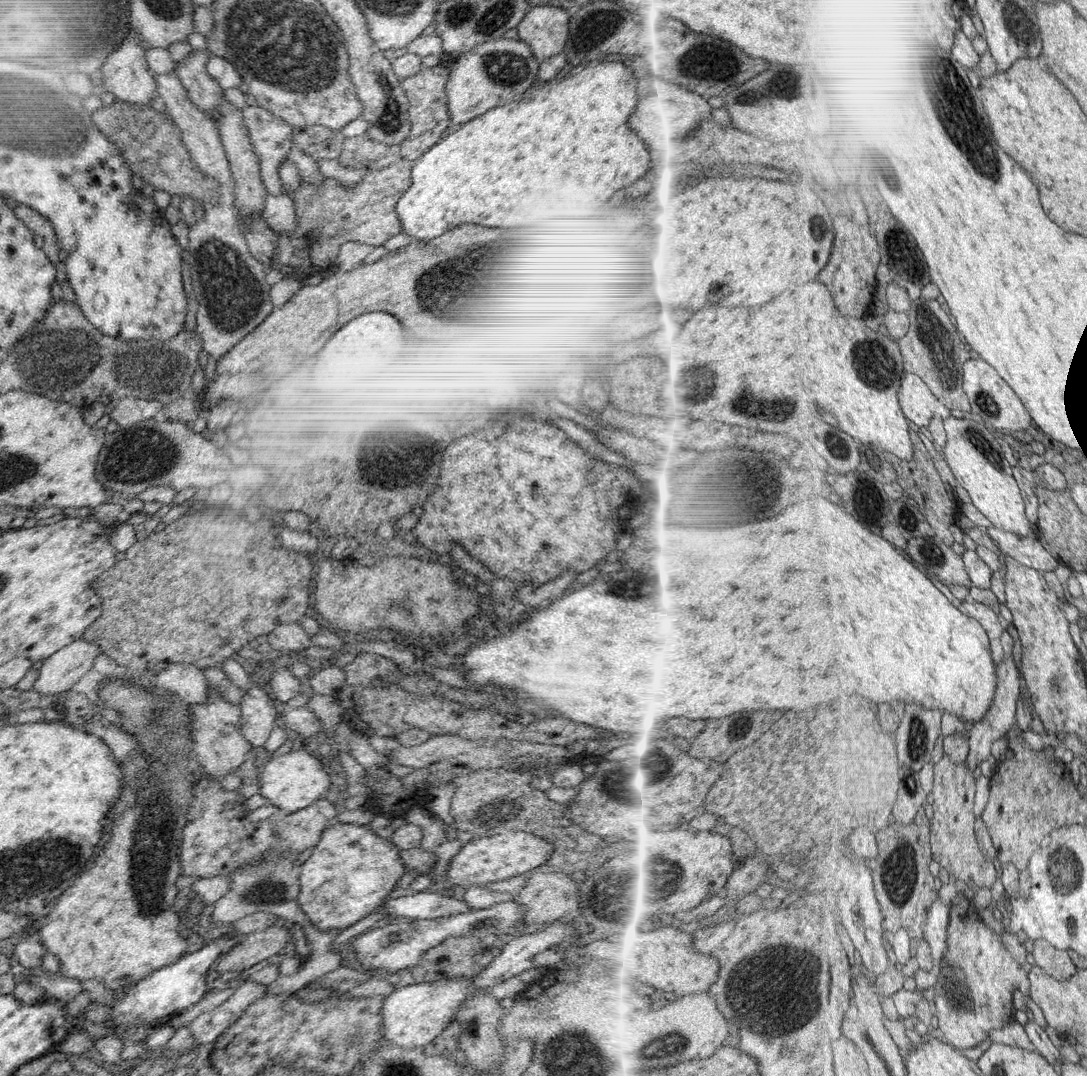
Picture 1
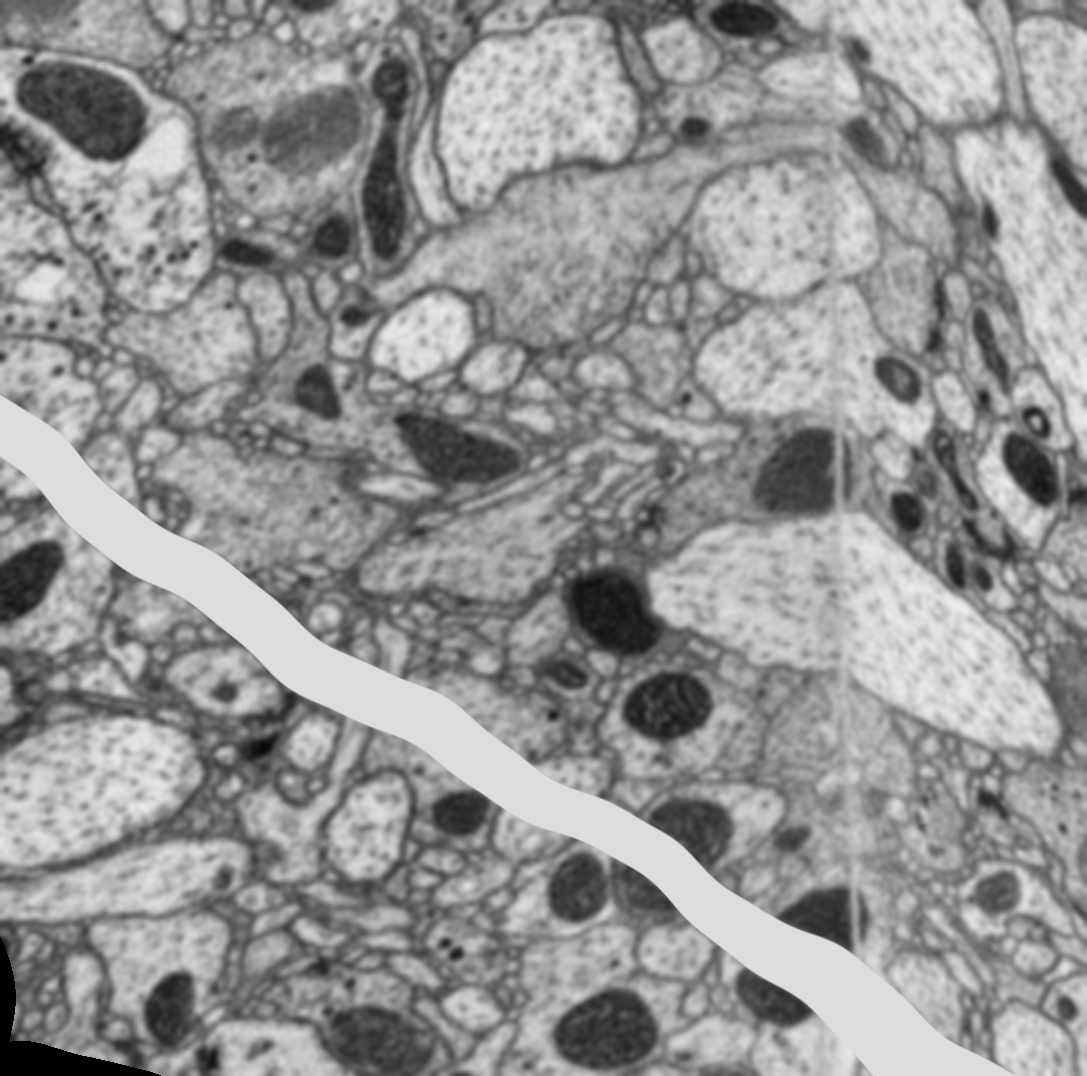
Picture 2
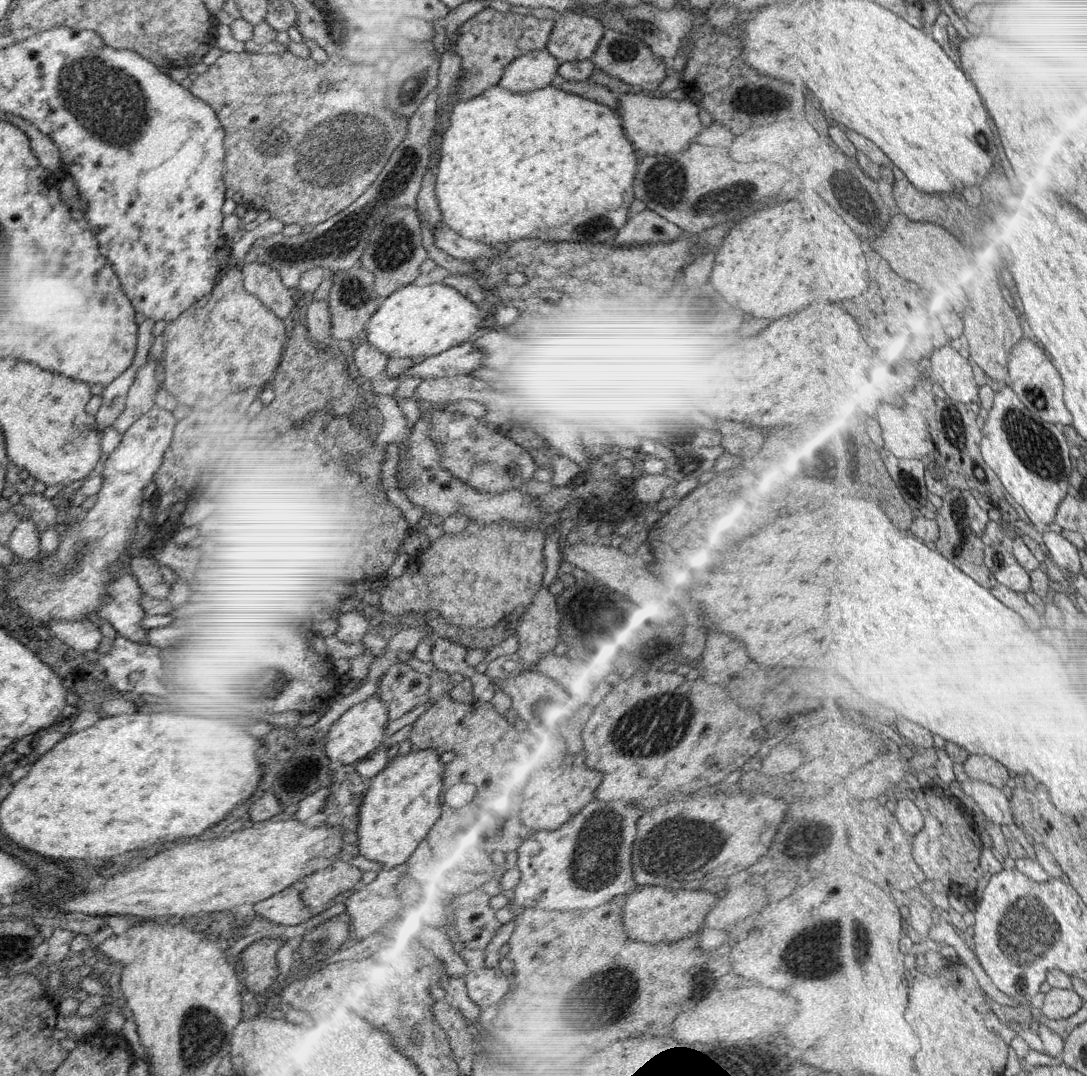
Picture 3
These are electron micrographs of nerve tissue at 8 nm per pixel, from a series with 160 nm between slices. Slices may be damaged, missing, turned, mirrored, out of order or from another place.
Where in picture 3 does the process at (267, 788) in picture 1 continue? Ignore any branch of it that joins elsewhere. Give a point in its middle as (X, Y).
(360, 730)

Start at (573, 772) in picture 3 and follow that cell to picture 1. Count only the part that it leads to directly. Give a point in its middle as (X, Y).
(511, 854)

